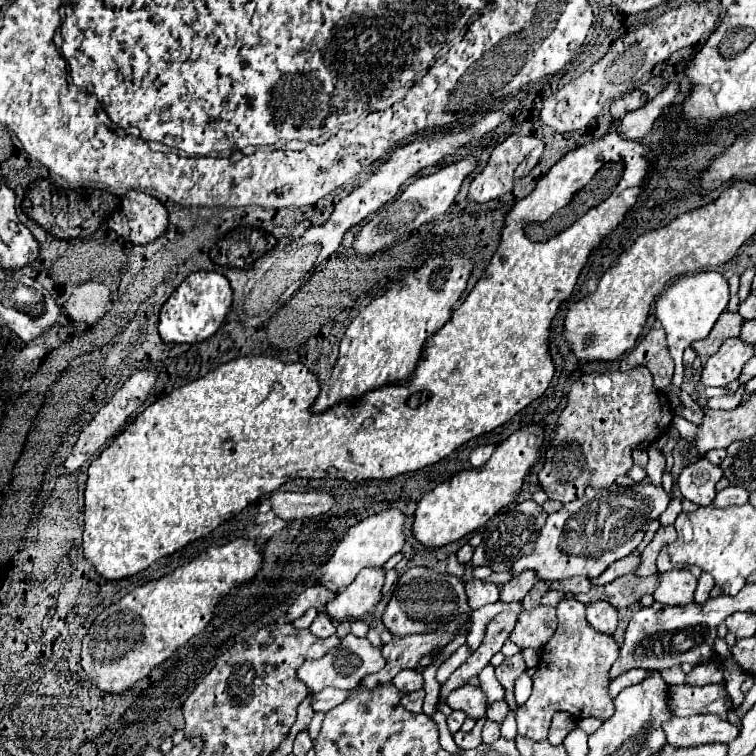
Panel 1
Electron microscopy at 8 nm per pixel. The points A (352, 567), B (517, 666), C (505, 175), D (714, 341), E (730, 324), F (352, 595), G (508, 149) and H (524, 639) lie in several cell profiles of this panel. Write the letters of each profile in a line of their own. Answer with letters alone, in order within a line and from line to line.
A
B
C G
D E
F
H

